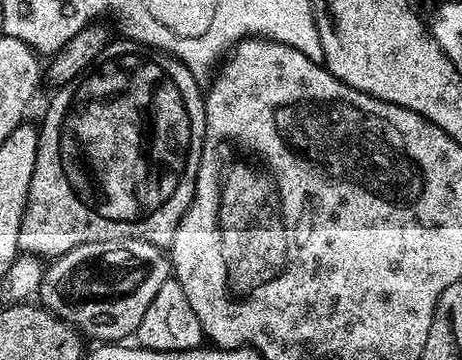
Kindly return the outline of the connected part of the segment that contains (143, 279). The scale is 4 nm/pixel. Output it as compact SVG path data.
M132 238L90 242L59 255L44 269L37 298L84 335L99 338L95 340L103 344L115 344L134 335L141 316L153 304L153 296L172 274L170 257L162 246Z

